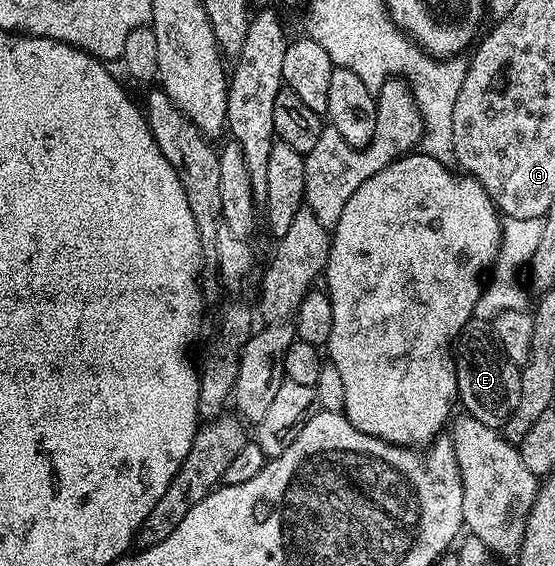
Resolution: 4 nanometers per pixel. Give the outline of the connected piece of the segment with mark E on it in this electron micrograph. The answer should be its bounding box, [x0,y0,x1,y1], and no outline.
[453,320,521,428]

